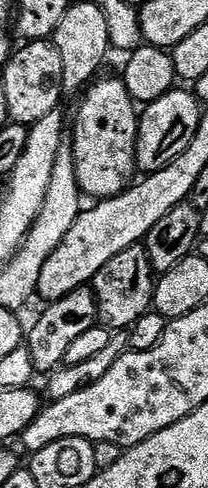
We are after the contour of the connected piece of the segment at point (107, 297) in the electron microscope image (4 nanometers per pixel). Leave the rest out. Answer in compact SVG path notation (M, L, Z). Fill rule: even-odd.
M144 245L123 248L119 256L111 256L99 272L95 272L91 289L97 301L97 317L100 325L113 332L125 332L133 326L139 316L153 310L153 293L157 287L157 278L151 260Z

